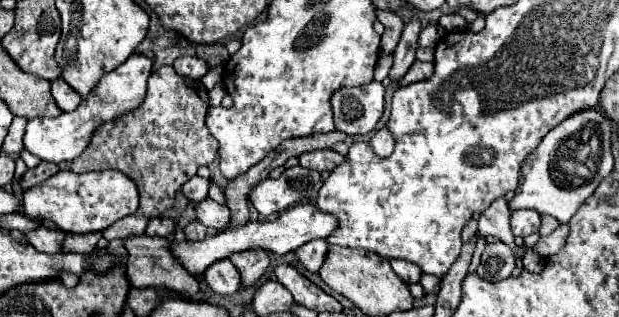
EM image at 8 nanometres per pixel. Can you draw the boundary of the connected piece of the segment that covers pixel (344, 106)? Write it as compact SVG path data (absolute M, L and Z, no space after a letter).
M375 80L363 86L345 86L333 92L331 106L335 114L335 128L349 136L373 132L383 114L383 94L383 84Z

